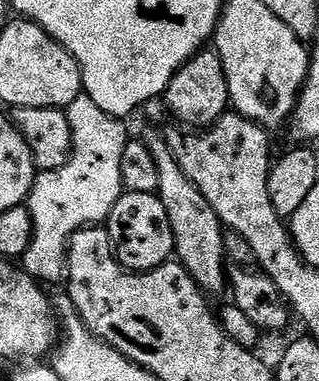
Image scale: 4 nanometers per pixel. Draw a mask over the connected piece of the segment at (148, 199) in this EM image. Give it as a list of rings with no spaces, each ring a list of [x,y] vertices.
[[[124,192],[111,212],[109,232],[124,270],[133,273],[153,271],[166,261],[172,260],[175,252],[173,227],[169,227],[169,215],[165,215],[163,200],[154,193]]]

